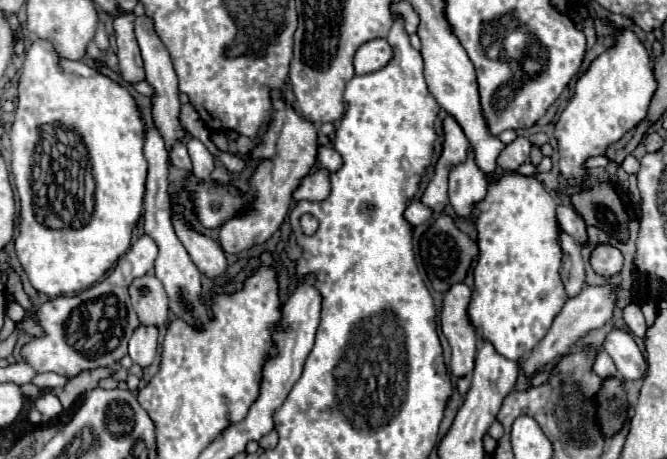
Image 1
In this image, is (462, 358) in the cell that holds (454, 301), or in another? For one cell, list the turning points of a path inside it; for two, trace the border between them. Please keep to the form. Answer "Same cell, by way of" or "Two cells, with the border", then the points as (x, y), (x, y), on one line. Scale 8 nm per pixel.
Same cell, by way of (447, 326), (459, 357)

